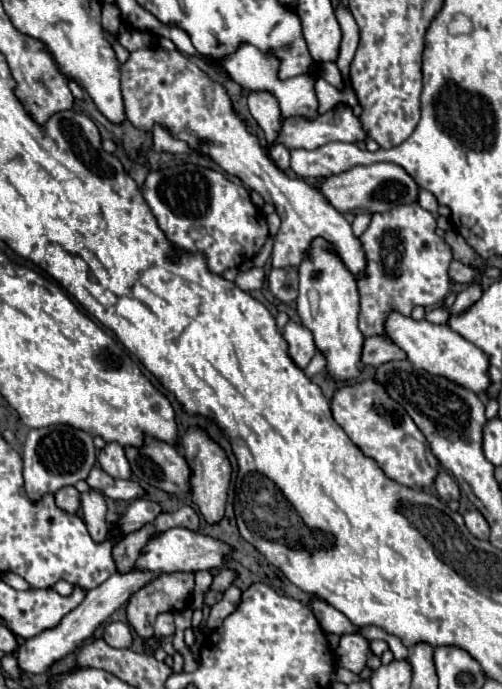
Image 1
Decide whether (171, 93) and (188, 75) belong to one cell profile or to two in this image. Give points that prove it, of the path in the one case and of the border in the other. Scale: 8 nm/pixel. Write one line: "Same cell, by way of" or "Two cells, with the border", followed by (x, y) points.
Same cell, by way of (179, 86)

